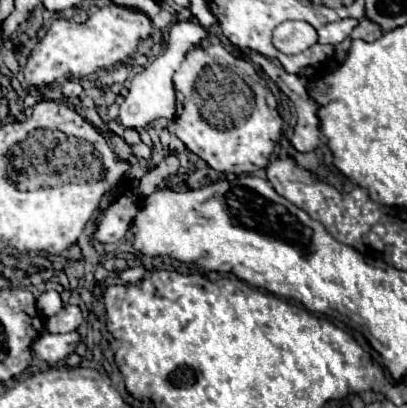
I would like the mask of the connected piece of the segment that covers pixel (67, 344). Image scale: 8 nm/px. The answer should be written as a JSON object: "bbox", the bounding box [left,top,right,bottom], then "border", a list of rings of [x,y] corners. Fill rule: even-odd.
{"bbox":[33,332,79,364],"border":[[[43,332],[35,344],[33,344],[33,352],[49,362],[55,364],[59,360],[65,360],[69,354],[75,352],[77,344],[79,344],[79,334],[77,332],[69,332],[69,334],[51,334],[51,332]]]}

